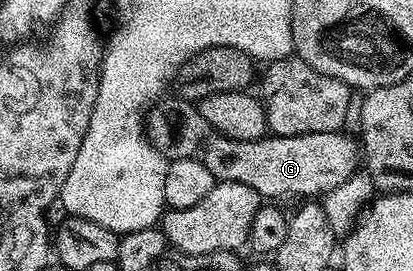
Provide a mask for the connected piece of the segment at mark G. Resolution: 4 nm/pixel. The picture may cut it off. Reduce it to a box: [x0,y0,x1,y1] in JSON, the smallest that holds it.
[169,97,363,201]

